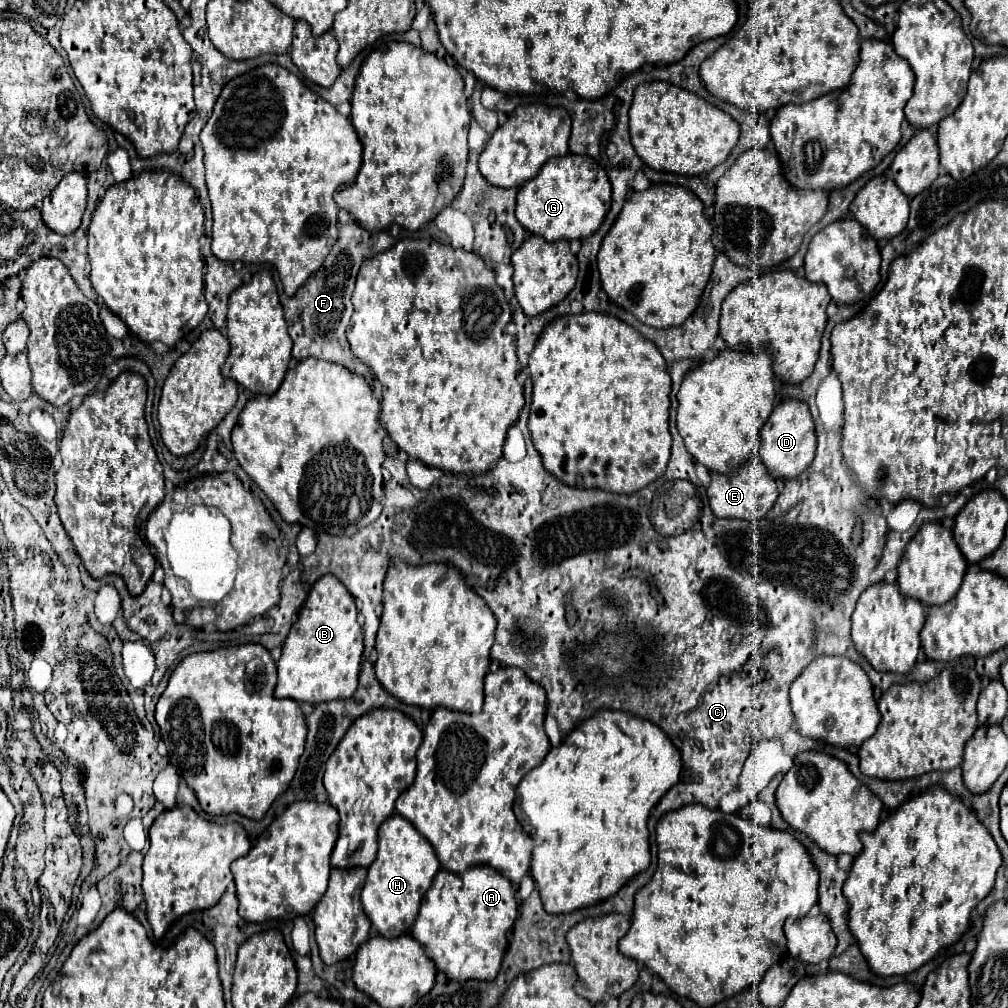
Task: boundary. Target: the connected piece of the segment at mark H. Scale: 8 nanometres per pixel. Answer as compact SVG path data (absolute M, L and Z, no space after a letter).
M394 814L380 826L378 858L368 866L368 880L362 890L362 908L376 926L378 934L396 938L412 928L420 902L438 870L440 860L436 860L436 852L432 852L428 840L424 840L424 836L420 836L408 820Z

